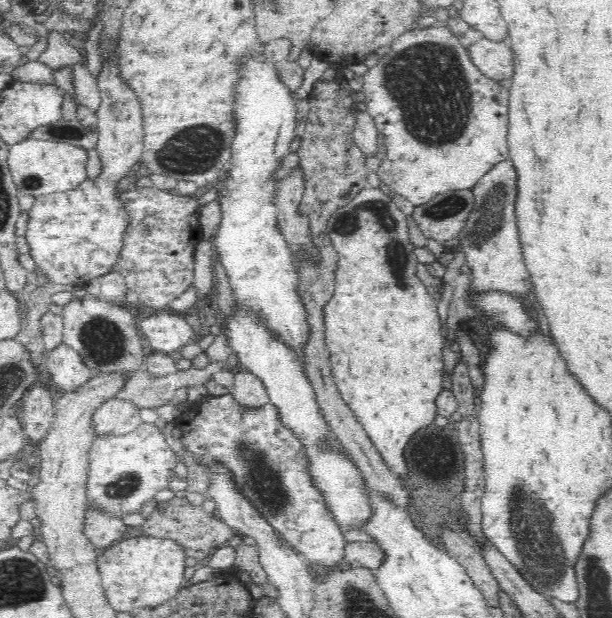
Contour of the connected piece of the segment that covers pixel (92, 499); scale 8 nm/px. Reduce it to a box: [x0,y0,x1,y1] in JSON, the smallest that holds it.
[86,423,179,517]

